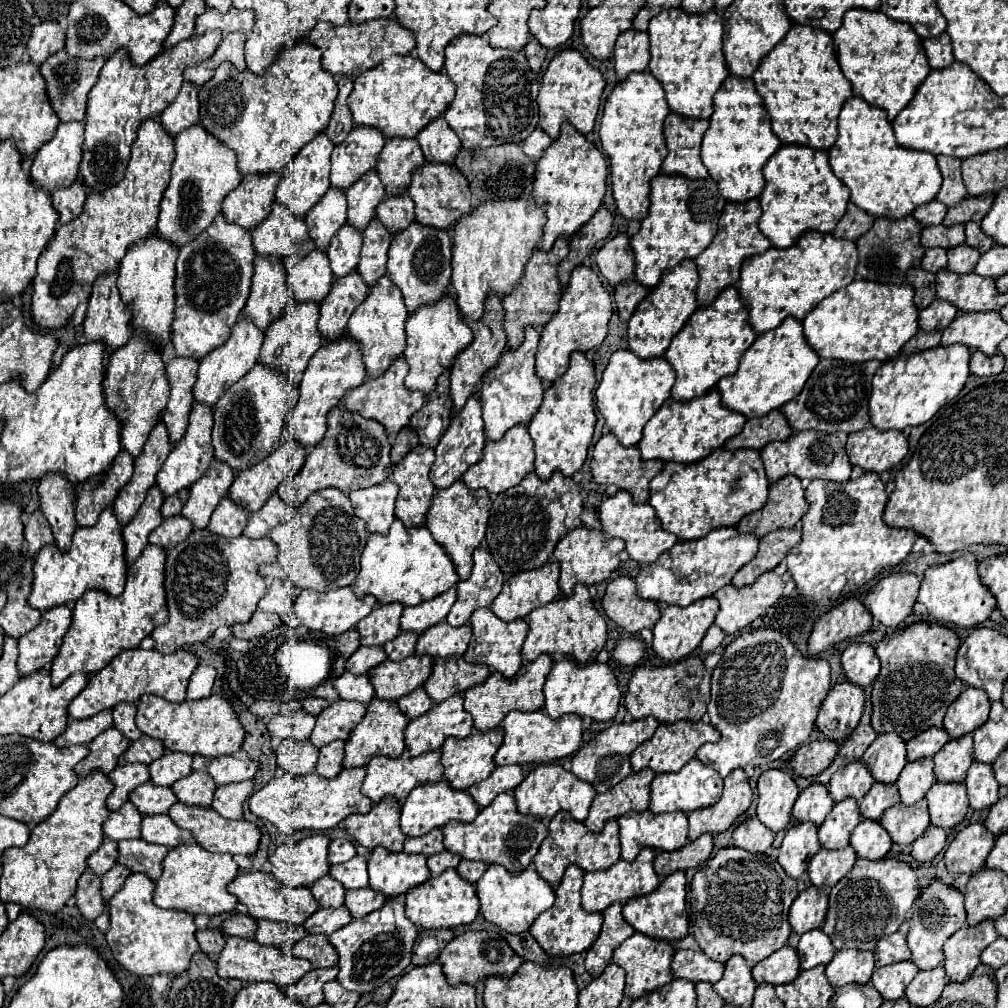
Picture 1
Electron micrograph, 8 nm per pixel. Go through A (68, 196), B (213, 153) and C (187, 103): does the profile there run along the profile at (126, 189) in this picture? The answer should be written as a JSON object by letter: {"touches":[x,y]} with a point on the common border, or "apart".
{"A":{"touches":[78,213]},"B":{"touches":[167,184]},"C":{"touches":[165,130]}}

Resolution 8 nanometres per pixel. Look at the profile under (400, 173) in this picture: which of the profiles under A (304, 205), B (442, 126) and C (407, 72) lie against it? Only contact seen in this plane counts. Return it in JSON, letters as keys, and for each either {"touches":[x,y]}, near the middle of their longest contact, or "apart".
{"A":"apart","B":{"touches":[420,146]},"C":{"touches":[401,136]}}

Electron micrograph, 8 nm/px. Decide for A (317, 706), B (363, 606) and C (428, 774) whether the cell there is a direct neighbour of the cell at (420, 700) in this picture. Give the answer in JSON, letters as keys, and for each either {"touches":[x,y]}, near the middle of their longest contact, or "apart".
{"A":"apart","B":"apart","C":"apart"}

